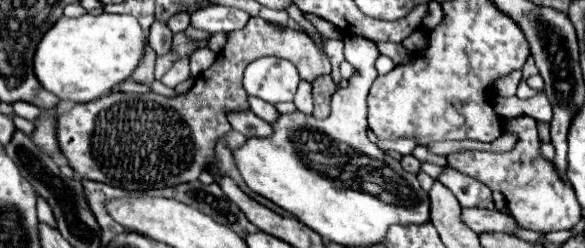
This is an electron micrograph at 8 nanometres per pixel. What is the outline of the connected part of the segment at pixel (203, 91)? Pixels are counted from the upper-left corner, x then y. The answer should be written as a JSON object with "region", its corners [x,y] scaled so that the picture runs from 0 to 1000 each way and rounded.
{"region":[[[427,73],[417,113],[386,137],[386,185],[369,250],[335,315],[318,379],[287,395],[263,371],[188,371],[185,387],[126,419],[116,452],[103,452],[103,597],[137,718],[171,726],[212,766],[260,766],[338,726],[349,685],[362,694],[362,661],[369,661],[369,565],[397,532],[390,460],[427,444],[414,306],[417,274],[444,226],[496,242],[526,331],[564,298],[561,226],[537,185],[523,129],[472,113],[448,73]]]}

